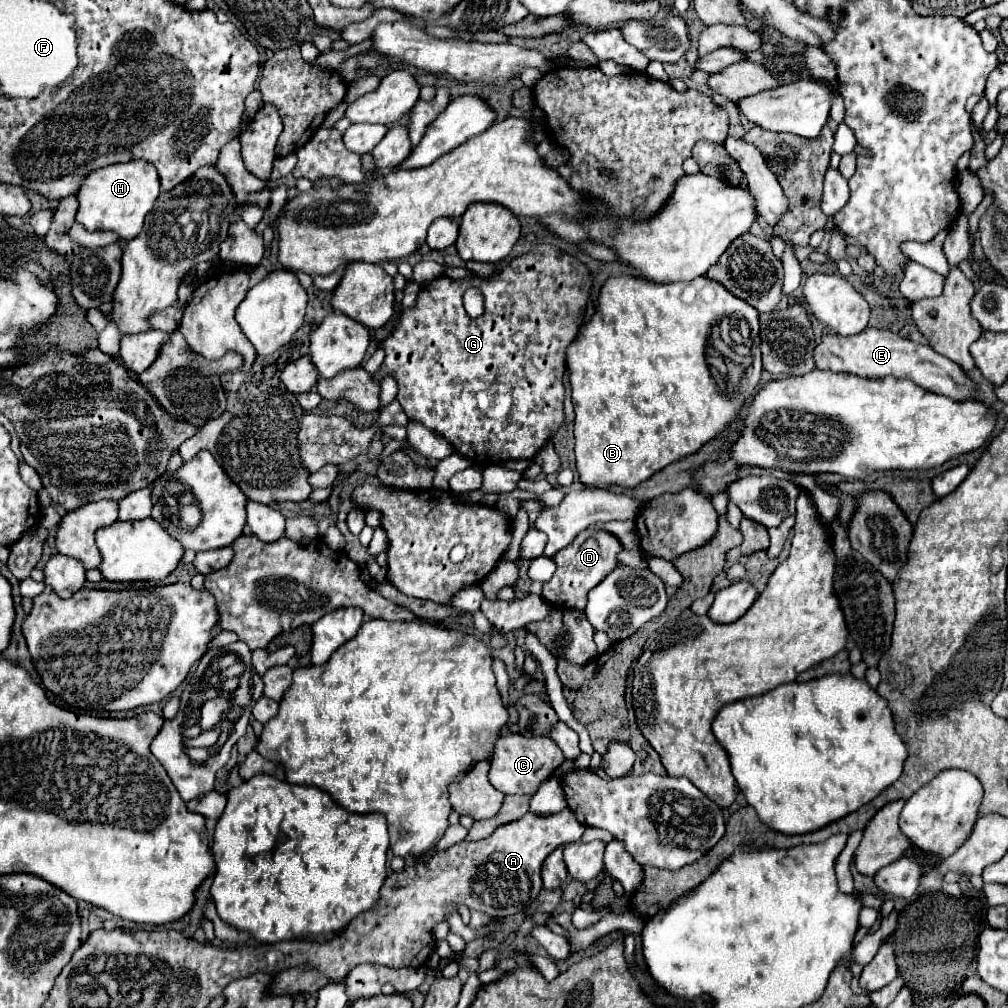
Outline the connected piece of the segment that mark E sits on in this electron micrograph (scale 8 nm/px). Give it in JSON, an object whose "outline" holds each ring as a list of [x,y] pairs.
{"outline":[[[866,328],[862,330],[862,334],[856,334],[854,338],[842,338],[840,334],[826,332],[822,336],[822,342],[814,350],[814,360],[816,360],[816,368],[832,370],[832,372],[848,372],[868,378],[884,378],[884,376],[908,378],[928,392],[942,394],[954,400],[970,400],[978,396],[976,394],[978,390],[972,384],[972,380],[952,360],[934,352],[926,344],[916,344],[884,328]]]}

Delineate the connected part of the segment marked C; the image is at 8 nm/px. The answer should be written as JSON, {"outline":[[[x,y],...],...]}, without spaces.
{"outline":[[[502,734],[492,760],[490,760],[490,782],[494,788],[498,788],[502,794],[534,794],[540,786],[540,782],[544,782],[546,778],[550,778],[550,774],[564,762],[564,754],[562,750],[554,744],[552,738],[548,736],[520,736],[520,734]]]}

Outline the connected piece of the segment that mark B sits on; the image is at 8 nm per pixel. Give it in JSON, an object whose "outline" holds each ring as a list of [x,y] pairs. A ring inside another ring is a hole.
{"outline":[[[632,276],[606,280],[600,290],[596,314],[566,352],[575,412],[575,468],[580,482],[588,488],[610,488],[612,484],[636,488],[668,464],[698,452],[724,428],[728,428],[732,422],[738,422],[744,406],[754,398],[763,372],[763,365],[760,368],[762,354],[758,350],[761,343],[759,331],[758,310],[706,276],[690,282],[674,282],[670,286],[658,286],[656,282],[646,282],[644,278]],[[724,316],[744,318],[750,324],[752,338],[756,342],[752,348],[754,358],[758,356],[758,362],[754,360],[754,366],[750,366],[743,375],[738,392],[731,395],[718,392],[714,378],[708,374],[706,362],[710,328]]]}

